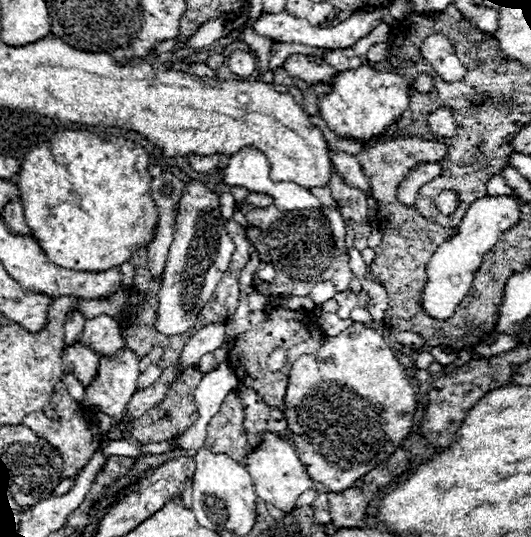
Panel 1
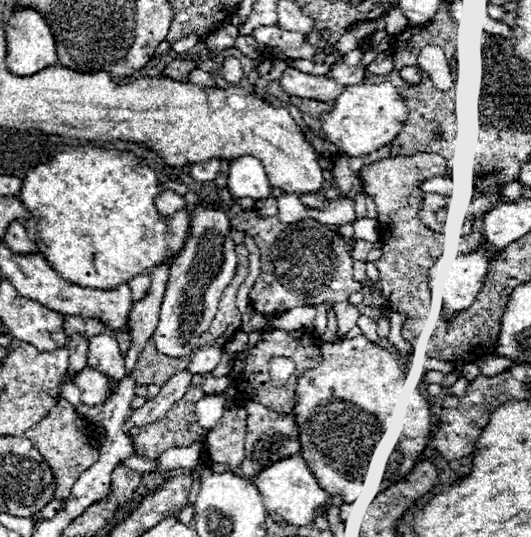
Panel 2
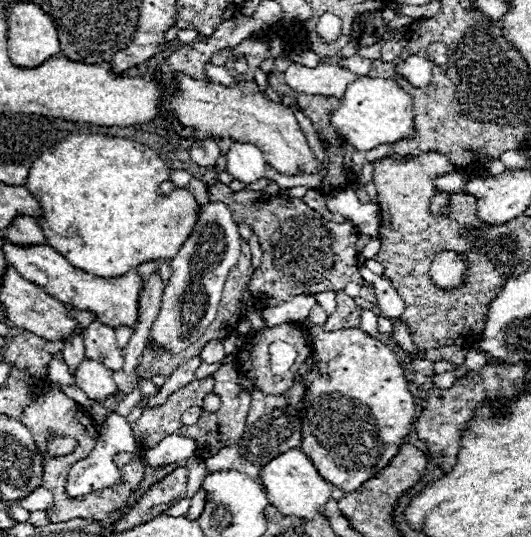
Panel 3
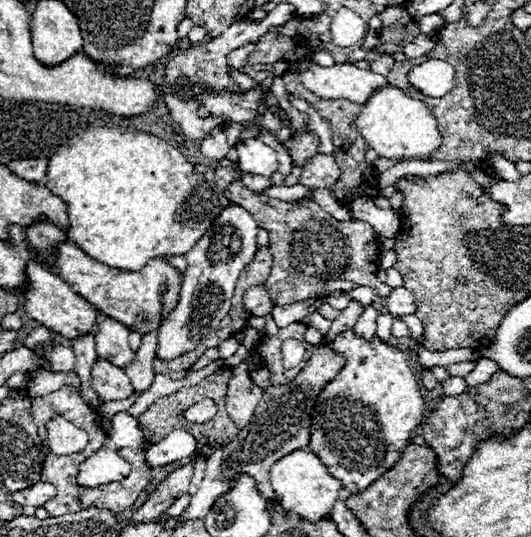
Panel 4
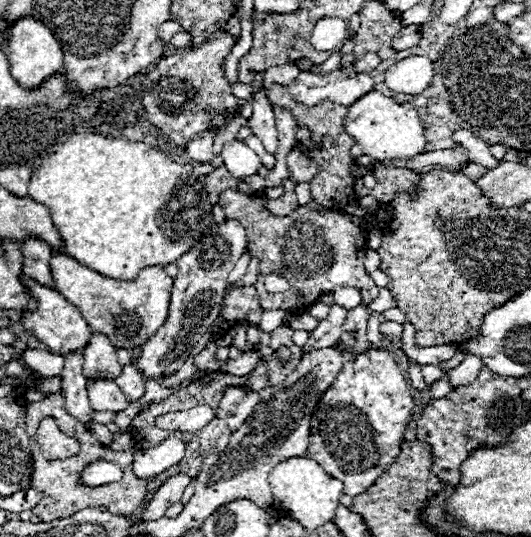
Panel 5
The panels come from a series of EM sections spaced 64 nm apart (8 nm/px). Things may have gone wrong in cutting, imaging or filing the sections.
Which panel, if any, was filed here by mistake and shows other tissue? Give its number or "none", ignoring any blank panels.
none

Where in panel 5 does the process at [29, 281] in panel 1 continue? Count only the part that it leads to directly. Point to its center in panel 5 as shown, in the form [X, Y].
[129, 312]

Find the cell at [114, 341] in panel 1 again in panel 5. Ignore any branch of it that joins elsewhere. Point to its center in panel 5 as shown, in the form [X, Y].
[101, 359]

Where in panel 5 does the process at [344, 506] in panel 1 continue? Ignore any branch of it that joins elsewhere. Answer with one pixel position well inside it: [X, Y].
[391, 507]

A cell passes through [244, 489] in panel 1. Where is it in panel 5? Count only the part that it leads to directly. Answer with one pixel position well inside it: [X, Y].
[242, 525]

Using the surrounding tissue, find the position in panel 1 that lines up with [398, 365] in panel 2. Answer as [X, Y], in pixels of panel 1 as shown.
[396, 353]

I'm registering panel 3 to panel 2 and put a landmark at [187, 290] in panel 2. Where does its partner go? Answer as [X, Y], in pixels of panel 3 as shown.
[189, 278]

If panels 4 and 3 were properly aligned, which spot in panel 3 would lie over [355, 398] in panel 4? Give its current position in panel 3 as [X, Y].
[348, 399]

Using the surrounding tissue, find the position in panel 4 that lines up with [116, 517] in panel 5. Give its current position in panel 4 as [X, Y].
[120, 512]

